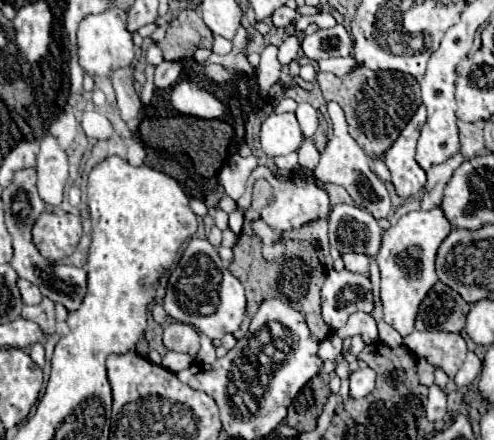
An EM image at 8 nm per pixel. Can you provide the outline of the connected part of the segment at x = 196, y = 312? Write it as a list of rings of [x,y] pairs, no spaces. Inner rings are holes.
[[[192,238],[178,266],[170,274],[170,282],[164,298],[166,314],[172,320],[194,326],[210,340],[216,340],[228,332],[234,332],[242,324],[244,308],[246,308],[244,288],[240,280],[228,272],[228,268],[218,256],[218,250],[208,240]],[[202,312],[212,312],[212,314],[202,314]]]

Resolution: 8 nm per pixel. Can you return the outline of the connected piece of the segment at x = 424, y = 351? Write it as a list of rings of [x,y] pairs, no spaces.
[[[414,330],[404,338],[404,344],[414,354],[426,358],[434,368],[442,368],[450,378],[456,376],[466,358],[466,342],[460,334]]]

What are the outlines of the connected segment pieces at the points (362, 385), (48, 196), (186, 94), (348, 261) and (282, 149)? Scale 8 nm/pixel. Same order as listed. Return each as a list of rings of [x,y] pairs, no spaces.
[[[360,368],[350,374],[350,396],[352,398],[364,398],[374,390],[374,378],[376,372],[372,368]]]
[[[52,134],[40,140],[36,172],[38,172],[36,186],[40,198],[50,206],[58,206],[62,202],[64,186],[68,180],[68,160],[66,152],[58,146],[58,140]]]
[[[182,80],[172,88],[170,102],[180,114],[196,118],[220,118],[224,114],[222,102],[190,80]]]
[[[342,254],[344,268],[354,274],[366,274],[368,272],[368,258],[364,254]]]
[[[292,112],[270,114],[262,122],[260,144],[268,156],[286,156],[302,144],[302,130]]]

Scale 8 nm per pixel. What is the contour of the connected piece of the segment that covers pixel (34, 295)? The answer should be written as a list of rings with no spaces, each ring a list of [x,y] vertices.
[[[18,280],[18,288],[20,288],[24,304],[40,304],[42,302],[42,294],[40,294],[40,290],[32,282]]]

